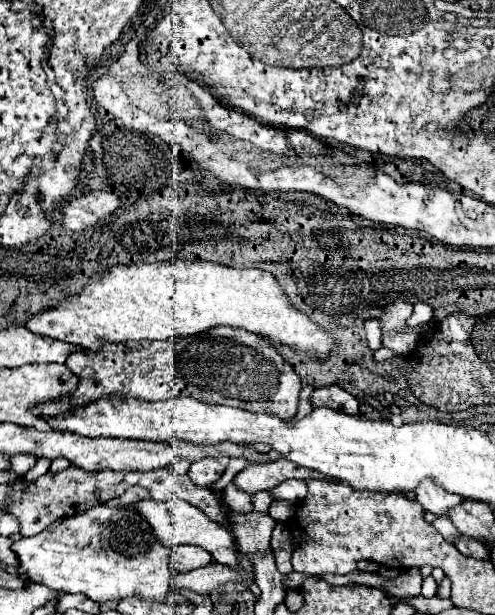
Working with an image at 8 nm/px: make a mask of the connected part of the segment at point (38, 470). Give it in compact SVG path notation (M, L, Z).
M41 457L41 459L37 461L37 465L35 465L31 471L27 471L27 475L23 477L23 481L35 481L37 477L45 475L45 473L49 471L49 467L51 467L51 461L47 461L47 457Z

